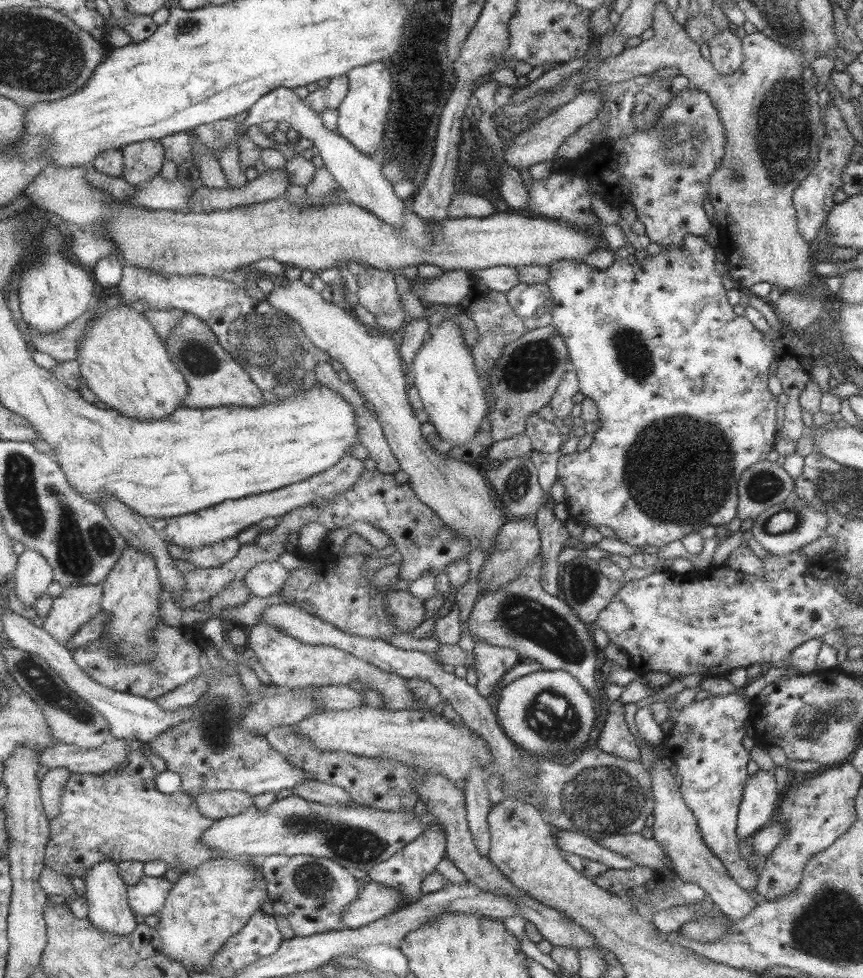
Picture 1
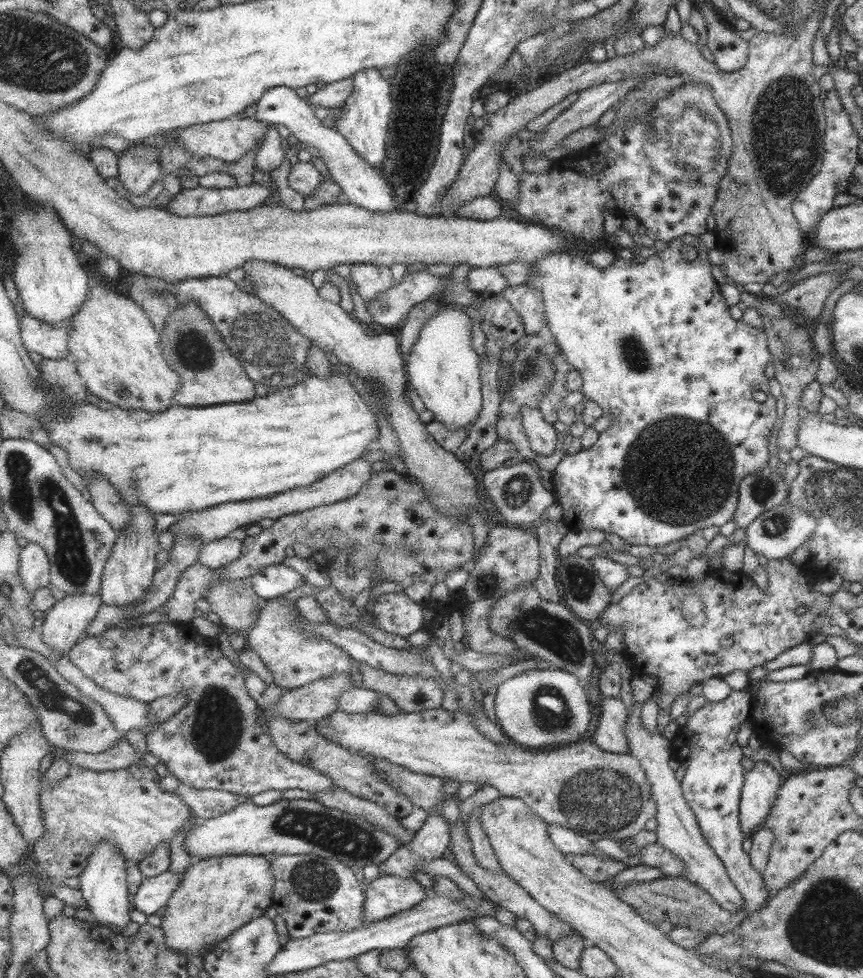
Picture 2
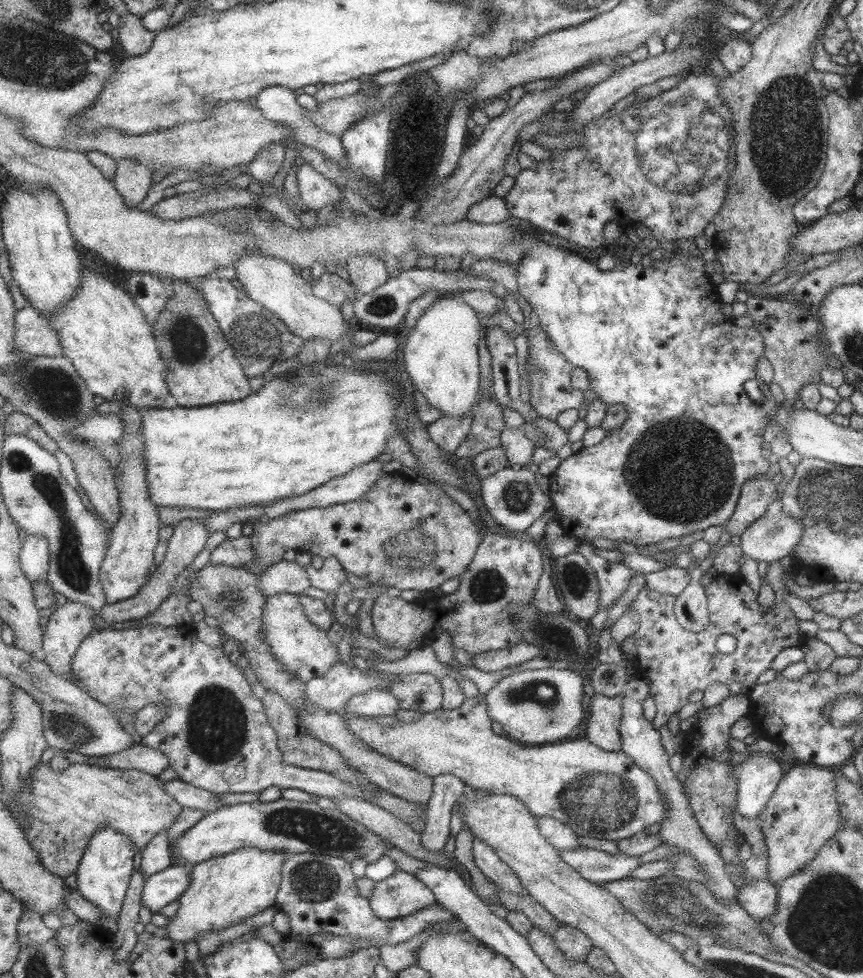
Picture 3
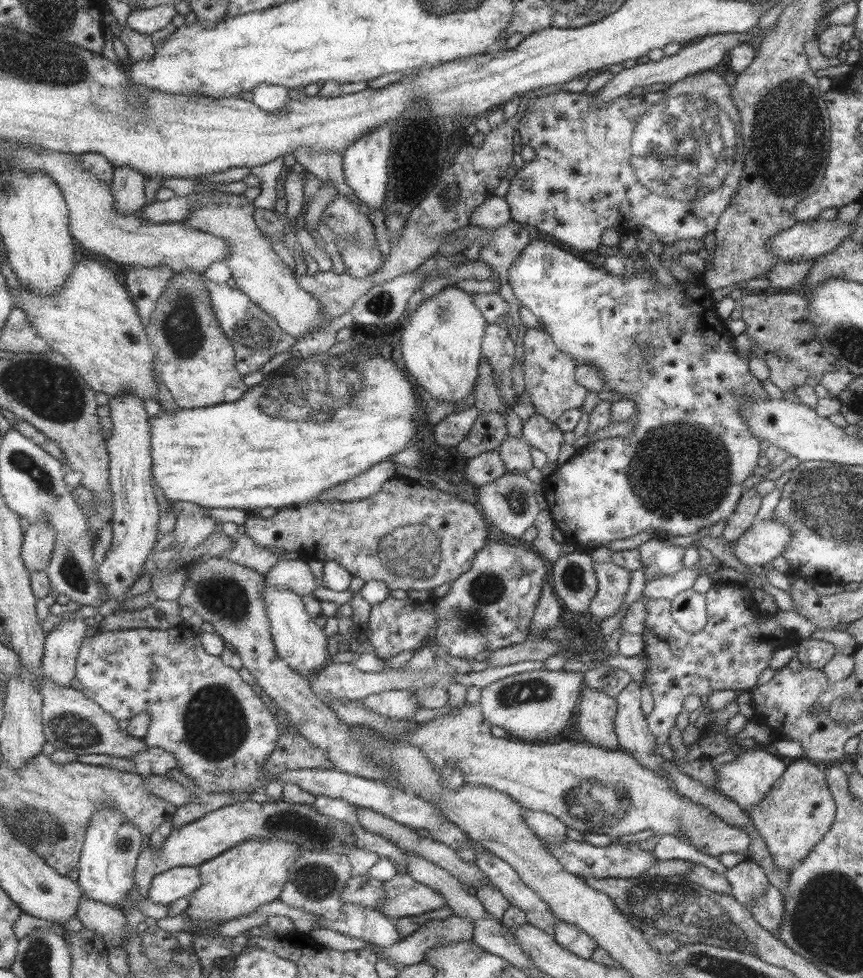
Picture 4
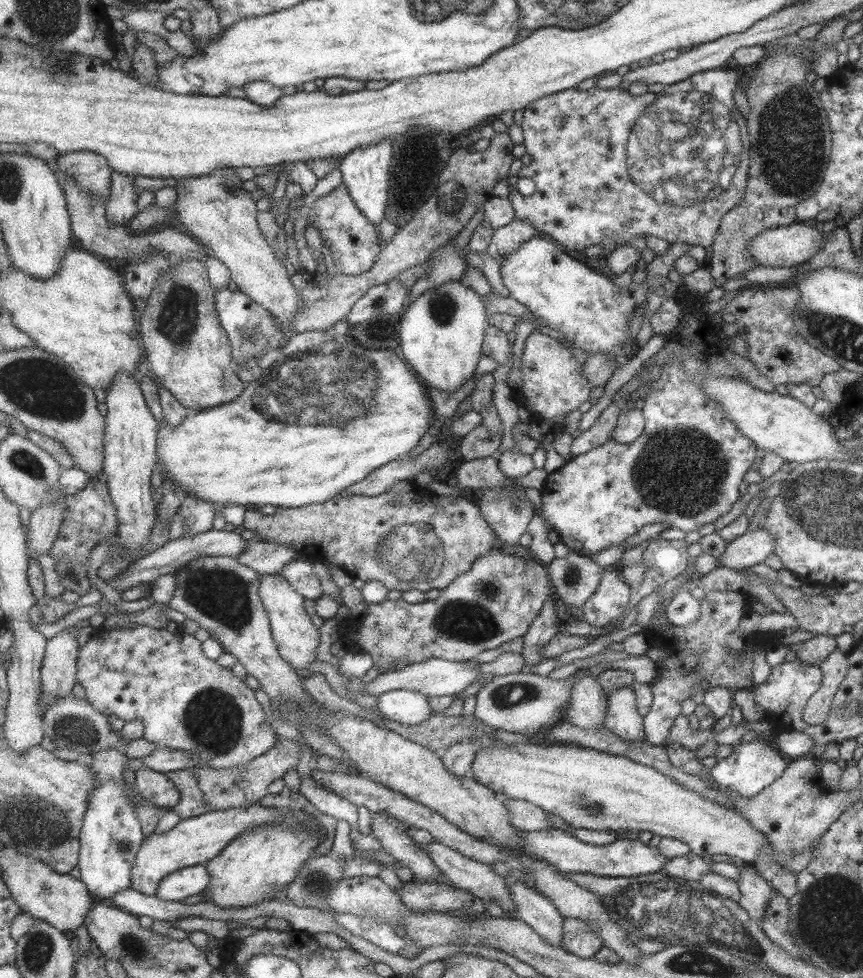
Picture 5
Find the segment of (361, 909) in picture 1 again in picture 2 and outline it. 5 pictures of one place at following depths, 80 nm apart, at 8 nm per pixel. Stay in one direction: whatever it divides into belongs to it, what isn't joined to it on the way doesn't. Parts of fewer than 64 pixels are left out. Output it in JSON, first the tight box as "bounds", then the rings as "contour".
{"bounds":[363,876,426,923],"contour":[[[382,876],[371,881],[363,890],[363,894],[366,896],[363,901],[364,921],[369,923],[413,909],[426,898],[423,888],[418,882],[412,878],[397,878],[397,876]]]}

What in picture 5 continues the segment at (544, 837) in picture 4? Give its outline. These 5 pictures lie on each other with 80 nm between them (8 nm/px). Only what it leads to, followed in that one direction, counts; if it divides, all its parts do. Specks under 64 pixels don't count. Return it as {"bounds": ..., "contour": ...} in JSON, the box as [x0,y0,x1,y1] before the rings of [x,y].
{"bounds":[495,794,555,832],"contour":[[[495,794],[509,810],[510,822],[519,832],[533,832],[539,830],[555,830],[547,821],[547,815],[541,808],[524,800],[510,799],[503,794]]]}

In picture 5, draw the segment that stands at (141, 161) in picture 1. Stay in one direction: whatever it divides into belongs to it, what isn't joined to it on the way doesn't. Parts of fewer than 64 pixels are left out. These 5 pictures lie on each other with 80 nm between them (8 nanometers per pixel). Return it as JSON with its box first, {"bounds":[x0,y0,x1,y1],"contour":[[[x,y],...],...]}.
{"bounds":[106,172,140,226],"contour":[[[120,172],[112,174],[112,193],[106,202],[106,215],[110,219],[110,226],[128,224],[139,214],[137,202],[140,193],[137,193],[132,177],[133,175]]]}

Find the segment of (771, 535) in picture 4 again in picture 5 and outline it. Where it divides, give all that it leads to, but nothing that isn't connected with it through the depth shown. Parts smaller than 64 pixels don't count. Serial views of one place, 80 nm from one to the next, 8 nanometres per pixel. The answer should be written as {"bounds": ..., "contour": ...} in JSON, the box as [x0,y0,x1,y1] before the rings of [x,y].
{"bounds":[716,527,774,571],"contour":[[[764,527],[743,533],[725,545],[723,553],[716,560],[717,566],[737,571],[747,569],[763,562],[767,556],[773,556],[773,545],[774,538],[764,530]]]}

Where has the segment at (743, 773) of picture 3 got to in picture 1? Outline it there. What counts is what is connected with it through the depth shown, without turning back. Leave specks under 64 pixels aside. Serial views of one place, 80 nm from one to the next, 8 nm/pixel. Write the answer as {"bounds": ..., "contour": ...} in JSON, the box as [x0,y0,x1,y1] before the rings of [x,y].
{"bounds":[737,768,780,842],"contour":[[[758,768],[754,774],[747,778],[746,786],[742,792],[742,802],[738,806],[737,834],[742,842],[772,822],[779,797],[780,794],[775,788],[773,771]]]}

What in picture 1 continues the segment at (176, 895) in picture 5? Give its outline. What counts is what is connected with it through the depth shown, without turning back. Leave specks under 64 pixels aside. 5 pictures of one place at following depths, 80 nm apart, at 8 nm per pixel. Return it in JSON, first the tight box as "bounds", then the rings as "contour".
{"bounds":[129,876,174,917],"contour":[[[145,876],[141,883],[129,886],[130,906],[134,913],[147,917],[161,913],[167,903],[167,894],[173,889],[174,884],[167,882],[167,878]]]}

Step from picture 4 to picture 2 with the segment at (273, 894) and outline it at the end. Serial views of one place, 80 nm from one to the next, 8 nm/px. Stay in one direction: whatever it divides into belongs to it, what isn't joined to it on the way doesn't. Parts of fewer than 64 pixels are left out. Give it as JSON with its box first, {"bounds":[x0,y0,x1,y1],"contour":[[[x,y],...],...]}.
{"bounds":[161,854,275,957],"contour":[[[241,854],[241,856],[210,857],[200,860],[195,865],[189,865],[185,873],[180,876],[179,886],[167,901],[164,912],[164,923],[161,928],[166,934],[168,947],[176,953],[181,951],[186,956],[201,953],[205,957],[221,939],[245,925],[247,921],[261,917],[265,910],[273,905],[271,890],[273,890],[275,878],[269,868],[270,858]]]}

